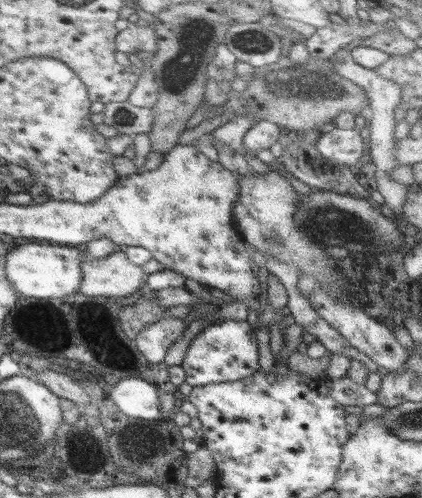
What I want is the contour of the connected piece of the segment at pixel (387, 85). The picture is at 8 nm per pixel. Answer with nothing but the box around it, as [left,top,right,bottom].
[330,47,402,175]

